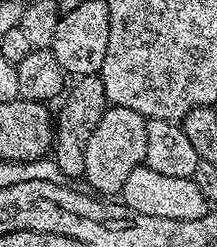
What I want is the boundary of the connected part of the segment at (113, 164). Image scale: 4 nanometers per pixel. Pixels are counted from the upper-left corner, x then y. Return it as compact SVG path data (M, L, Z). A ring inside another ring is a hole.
M110 105L104 117L100 117L100 125L92 129L92 137L88 137L88 145L84 149L84 179L91 183L89 186L99 196L117 196L124 189L124 181L128 181L132 169L145 164L148 149L146 120L136 113L136 109Z

